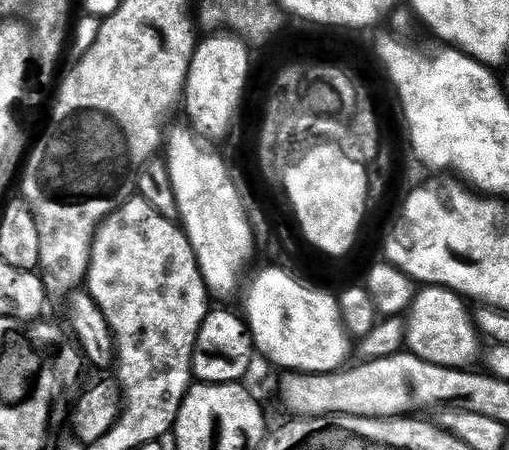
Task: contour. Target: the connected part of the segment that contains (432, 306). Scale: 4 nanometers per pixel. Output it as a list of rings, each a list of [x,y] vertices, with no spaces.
[[[423,286],[416,291],[415,299],[411,302],[411,307],[405,316],[405,344],[412,356],[421,358],[425,362],[433,362],[437,366],[446,368],[466,369],[475,360],[475,355],[479,352],[480,333],[473,319],[472,313],[467,312],[464,297],[451,289],[442,286]]]

